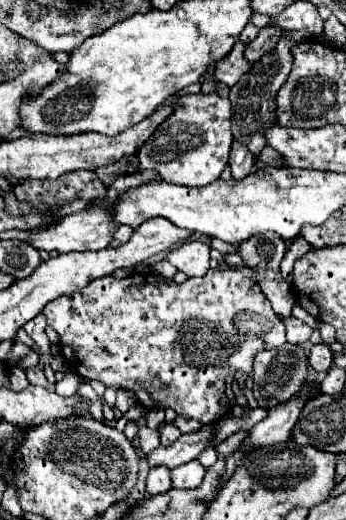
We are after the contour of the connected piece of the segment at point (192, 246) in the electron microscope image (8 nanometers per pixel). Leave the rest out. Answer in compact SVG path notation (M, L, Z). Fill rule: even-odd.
M186 241L178 247L174 247L168 255L168 261L188 277L202 277L208 271L210 255L208 255L208 243L202 241Z

